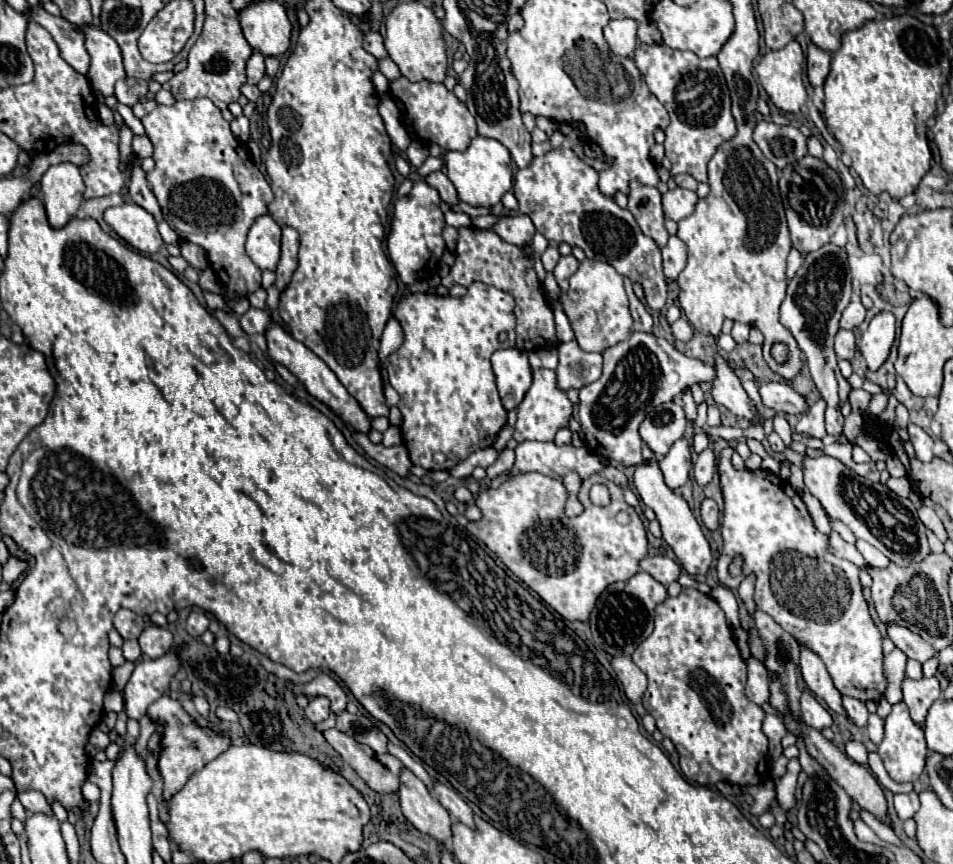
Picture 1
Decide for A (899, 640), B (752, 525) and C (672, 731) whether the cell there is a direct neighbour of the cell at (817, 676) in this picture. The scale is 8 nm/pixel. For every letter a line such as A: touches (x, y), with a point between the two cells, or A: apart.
A: apart
B: touches (823, 664)
C: apart

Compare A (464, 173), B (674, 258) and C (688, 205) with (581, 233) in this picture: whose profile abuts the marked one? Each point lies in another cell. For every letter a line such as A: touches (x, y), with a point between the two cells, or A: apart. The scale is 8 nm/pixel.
A: touches (513, 179)
B: touches (662, 266)
C: apart

